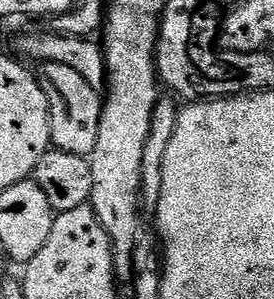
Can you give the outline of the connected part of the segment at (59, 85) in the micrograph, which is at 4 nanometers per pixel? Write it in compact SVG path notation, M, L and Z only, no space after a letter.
M47 61L37 68L40 91L44 91L48 99L51 146L60 152L89 158L90 152L96 147L96 135L100 132L103 94L92 88L79 72L72 71L61 63Z

